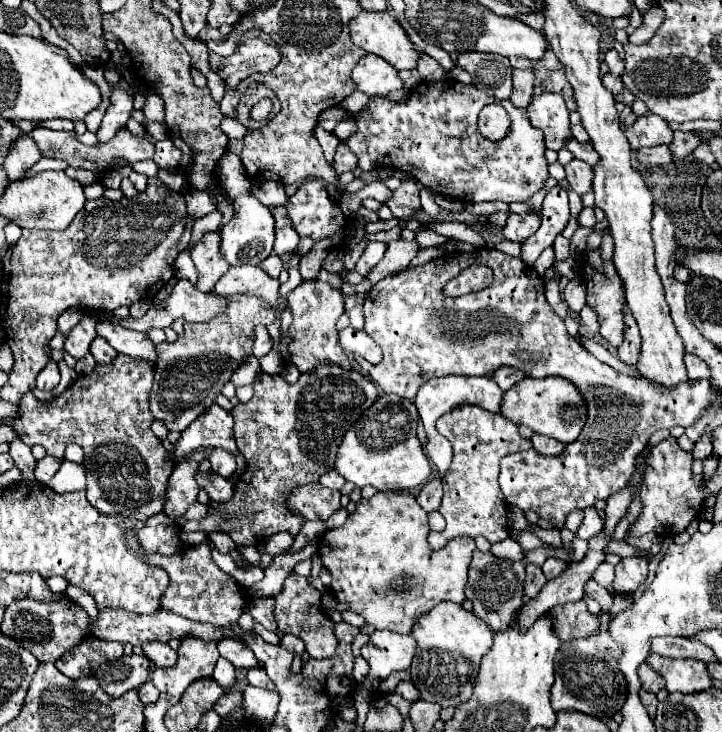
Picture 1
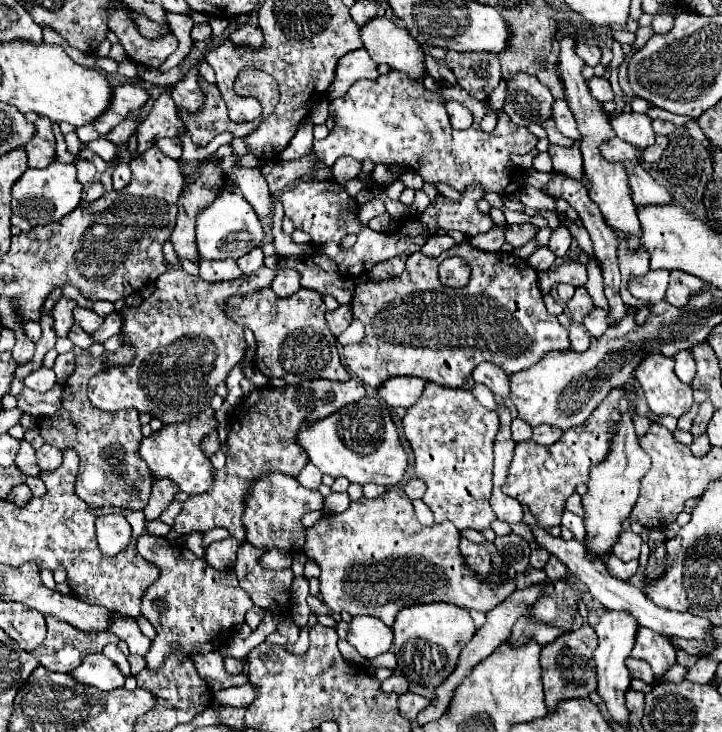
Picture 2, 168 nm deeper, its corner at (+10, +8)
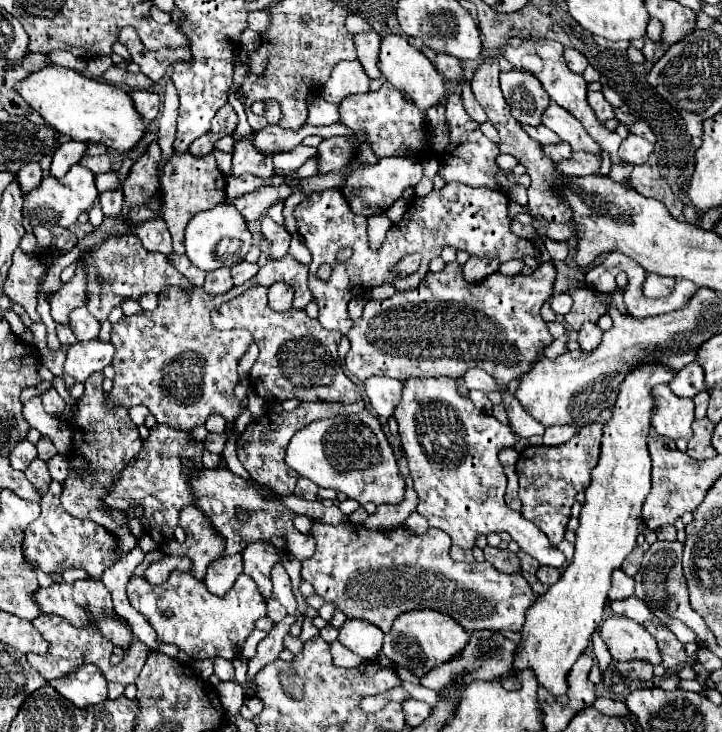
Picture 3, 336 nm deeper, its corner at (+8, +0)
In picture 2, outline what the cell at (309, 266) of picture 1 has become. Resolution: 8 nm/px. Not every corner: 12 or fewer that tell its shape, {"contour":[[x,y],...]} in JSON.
{"contour":[[278,269],[272,289],[288,297],[300,289],[300,273]]}

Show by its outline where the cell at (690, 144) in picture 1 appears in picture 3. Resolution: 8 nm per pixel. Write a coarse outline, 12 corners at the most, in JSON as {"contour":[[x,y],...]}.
{"contour":[[656,155],[634,167],[630,183],[638,193],[662,201],[674,219],[684,203],[660,177]]}

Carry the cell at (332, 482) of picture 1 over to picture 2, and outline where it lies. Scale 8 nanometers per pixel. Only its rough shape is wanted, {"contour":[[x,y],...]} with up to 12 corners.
{"contour":[[308,463],[296,477],[304,487],[318,489],[322,473]]}

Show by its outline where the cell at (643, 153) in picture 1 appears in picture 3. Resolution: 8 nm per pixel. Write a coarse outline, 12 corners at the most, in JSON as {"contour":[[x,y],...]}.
{"contour":[[572,153],[554,163],[564,175],[592,175],[600,169],[600,157]]}

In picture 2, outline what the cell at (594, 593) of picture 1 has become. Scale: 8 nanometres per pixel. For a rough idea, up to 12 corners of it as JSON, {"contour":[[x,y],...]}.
{"contour":[[550,555],[544,571],[548,581],[570,579],[568,567]]}

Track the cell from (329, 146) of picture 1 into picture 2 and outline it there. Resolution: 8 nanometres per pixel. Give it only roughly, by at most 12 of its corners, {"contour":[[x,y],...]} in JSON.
{"contour":[[310,119],[300,123],[292,143],[280,155],[282,161],[302,157],[314,143]]}

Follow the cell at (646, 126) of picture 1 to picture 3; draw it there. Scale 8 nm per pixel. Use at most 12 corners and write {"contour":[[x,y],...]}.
{"contour":[[638,135],[620,143],[618,155],[624,165],[642,165],[654,145]]}

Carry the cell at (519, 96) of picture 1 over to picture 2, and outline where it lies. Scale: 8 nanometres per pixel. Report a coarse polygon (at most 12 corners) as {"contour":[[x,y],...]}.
{"contour":[[508,81],[500,85],[488,97],[488,103],[496,109],[502,109]]}

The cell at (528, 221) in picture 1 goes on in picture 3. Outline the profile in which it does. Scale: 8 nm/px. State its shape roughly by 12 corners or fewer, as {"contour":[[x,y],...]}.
{"contour":[[470,257],[462,267],[466,283],[478,285],[496,273],[498,259]]}

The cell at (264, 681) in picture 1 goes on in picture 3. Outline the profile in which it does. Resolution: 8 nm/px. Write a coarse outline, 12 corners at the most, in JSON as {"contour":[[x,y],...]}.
{"contour":[[214,657],[214,675],[222,681],[234,679],[234,667],[222,657]]}

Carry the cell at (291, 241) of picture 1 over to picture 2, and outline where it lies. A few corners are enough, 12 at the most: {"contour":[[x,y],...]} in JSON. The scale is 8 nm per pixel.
{"contour":[[260,169],[230,173],[260,219],[272,215],[272,195]]}

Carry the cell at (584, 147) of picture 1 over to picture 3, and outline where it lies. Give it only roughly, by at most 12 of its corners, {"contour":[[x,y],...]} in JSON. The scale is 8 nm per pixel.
{"contour":[[522,125],[522,129],[540,145],[558,143],[558,135],[544,127]]}

